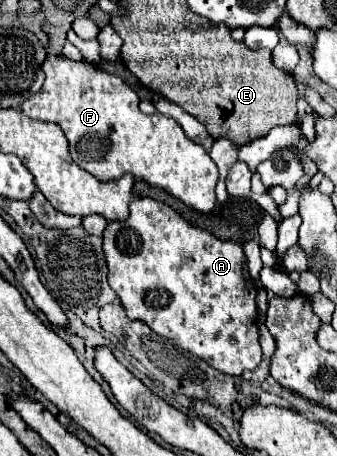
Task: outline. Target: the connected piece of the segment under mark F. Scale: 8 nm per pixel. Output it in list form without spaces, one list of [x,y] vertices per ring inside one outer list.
[[[48,54],[42,64],[42,70],[46,74],[44,86],[38,94],[30,96],[30,100],[22,104],[22,110],[32,120],[58,124],[68,138],[70,156],[80,168],[84,168],[86,172],[104,182],[118,180],[122,174],[130,172],[136,178],[146,180],[150,186],[164,188],[166,192],[170,192],[196,212],[208,214],[214,208],[216,204],[214,186],[218,182],[218,168],[210,154],[200,144],[192,142],[176,120],[162,116],[158,112],[152,116],[142,114],[138,108],[140,98],[136,96],[136,92],[128,84],[124,84],[118,76],[106,74],[92,62],[76,62],[62,54]]]

